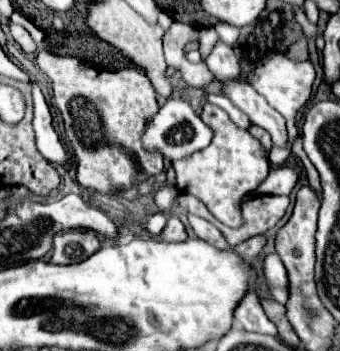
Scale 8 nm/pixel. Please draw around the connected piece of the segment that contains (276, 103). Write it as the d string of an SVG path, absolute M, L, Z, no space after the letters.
M286 51L277 52L265 64L257 64L257 68L247 76L249 84L269 102L269 106L273 106L277 112L281 112L281 116L287 120L287 146L275 146L273 148L273 154L271 154L273 166L283 164L291 154L291 144L297 136L297 126L295 126L297 114L311 98L311 86L313 86L315 77L315 68L309 60L307 62L295 62L295 60L287 57Z

